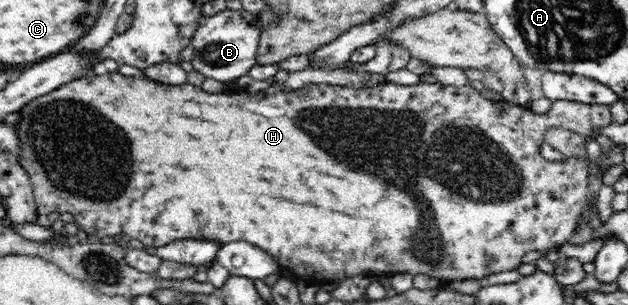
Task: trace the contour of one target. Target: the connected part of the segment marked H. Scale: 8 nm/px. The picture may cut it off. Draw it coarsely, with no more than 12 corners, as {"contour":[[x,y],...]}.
{"contour":[[470,85],[21,110],[38,213],[302,283],[568,242],[567,112]]}

